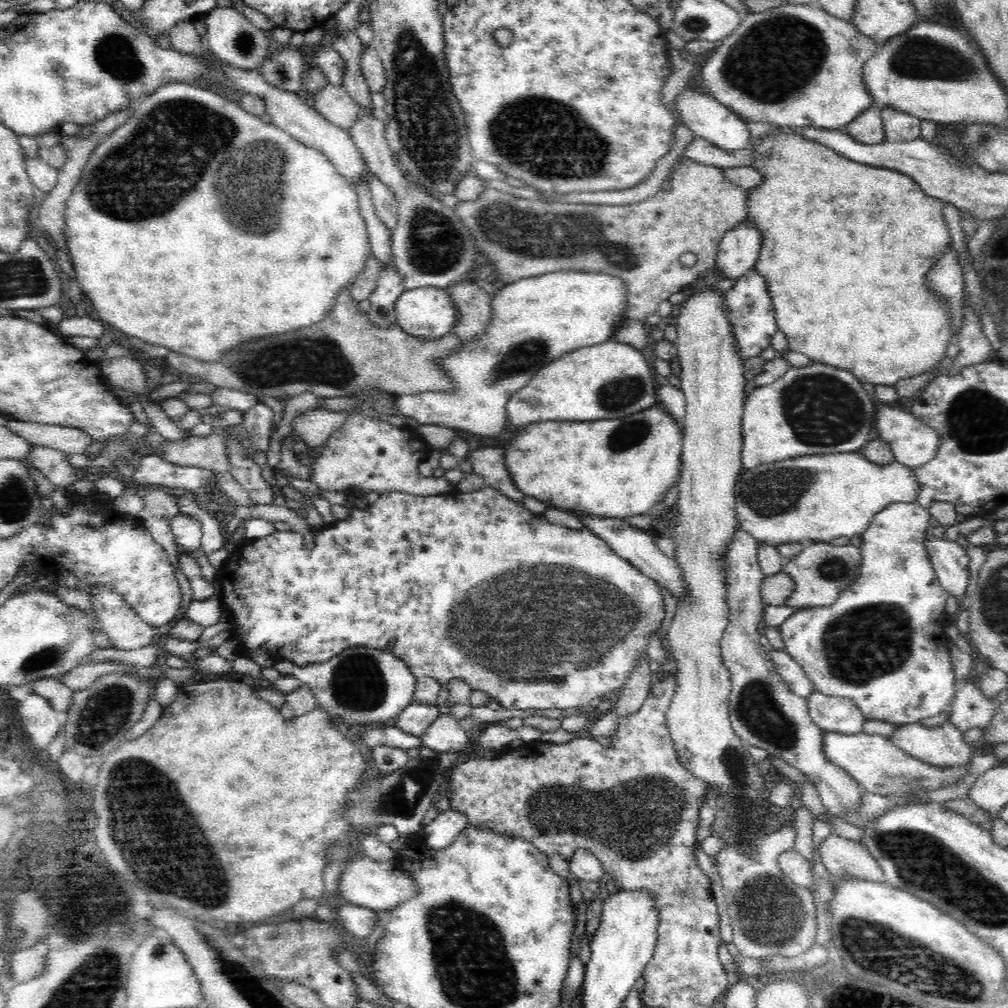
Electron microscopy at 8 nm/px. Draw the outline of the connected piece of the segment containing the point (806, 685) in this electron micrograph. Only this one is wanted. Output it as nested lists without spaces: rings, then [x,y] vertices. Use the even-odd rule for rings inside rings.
[[[774,647],[774,650],[769,651],[769,655],[776,672],[779,672],[790,690],[807,700],[814,688],[804,669],[784,649]]]

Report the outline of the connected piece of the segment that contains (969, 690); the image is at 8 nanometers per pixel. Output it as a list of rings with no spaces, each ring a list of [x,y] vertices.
[[[972,674],[970,680],[961,689],[956,690],[948,719],[962,732],[967,733],[970,728],[985,729],[997,706],[996,700],[983,696]]]

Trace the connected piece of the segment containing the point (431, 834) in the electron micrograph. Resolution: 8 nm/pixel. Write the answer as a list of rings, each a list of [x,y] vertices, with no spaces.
[[[448,808],[437,814],[431,823],[420,830],[419,837],[430,849],[446,848],[466,828],[466,815]]]

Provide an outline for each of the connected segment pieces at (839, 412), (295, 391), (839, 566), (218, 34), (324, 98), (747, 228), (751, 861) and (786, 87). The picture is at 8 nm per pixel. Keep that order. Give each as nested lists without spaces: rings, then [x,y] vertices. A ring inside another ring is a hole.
[[[821,363],[790,367],[776,381],[755,386],[743,402],[744,469],[804,455],[857,452],[870,440],[877,407],[849,370]]]
[[[340,289],[326,320],[310,328],[252,340],[226,352],[216,362],[196,360],[174,351],[168,352],[164,359],[175,373],[200,376],[220,388],[276,399],[298,396],[303,392],[313,392],[321,398],[342,398],[370,388],[394,395],[455,389],[453,382],[441,370],[439,360],[461,347],[462,340],[456,334],[422,339],[406,333],[398,324],[378,327],[368,319],[368,312],[360,311],[356,300],[352,301],[350,289]]]
[[[826,542],[806,543],[804,550],[795,558],[785,561],[782,567],[794,581],[794,590],[787,600],[787,606],[804,608],[814,606],[830,606],[836,602],[841,592],[844,592],[859,575],[862,553],[859,548],[848,546],[834,546]]]
[[[234,6],[215,7],[206,16],[206,29],[205,45],[210,53],[222,62],[222,65],[242,71],[258,69],[274,44],[271,38],[264,36],[263,30],[251,24]]]
[[[328,84],[319,93],[309,95],[318,114],[328,122],[349,130],[355,123],[361,108],[346,94],[342,85]]]
[[[744,218],[740,225],[729,230],[718,243],[715,270],[724,279],[738,279],[748,270],[755,268],[760,247],[760,231]]]
[[[793,822],[750,845],[747,851],[742,851],[738,846],[726,846],[714,858],[713,862],[716,864],[726,893],[727,912],[733,928],[732,943],[742,956],[748,956],[748,958],[766,958],[766,956],[794,958],[794,956],[798,957],[800,954],[808,952],[816,943],[818,925],[816,925],[813,890],[793,883],[792,879],[781,871],[778,862],[779,856],[784,851],[793,848],[795,838],[796,829]]]
[[[817,4],[774,7],[742,19],[734,34],[717,44],[702,66],[700,88],[746,122],[844,129],[863,110],[873,106],[864,85],[864,64],[876,54],[878,45],[858,33],[851,22],[831,16]]]

